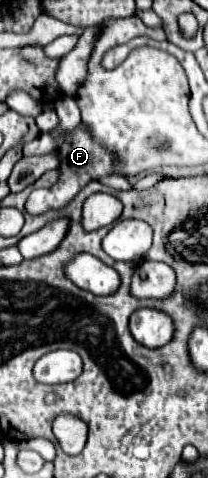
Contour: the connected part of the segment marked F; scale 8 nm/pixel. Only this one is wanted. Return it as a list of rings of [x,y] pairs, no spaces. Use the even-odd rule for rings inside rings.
[[[79,126],[71,134],[63,136],[61,140],[55,140],[49,134],[39,134],[35,140],[31,140],[23,146],[23,156],[37,156],[37,154],[49,154],[49,152],[53,152],[59,158],[61,176],[59,176],[59,182],[55,186],[31,192],[31,196],[25,204],[27,212],[31,212],[31,214],[43,214],[49,208],[63,208],[69,200],[73,200],[73,196],[89,180],[99,180],[105,174],[113,174],[113,156],[111,156],[111,152],[107,148],[99,146],[83,126]]]

